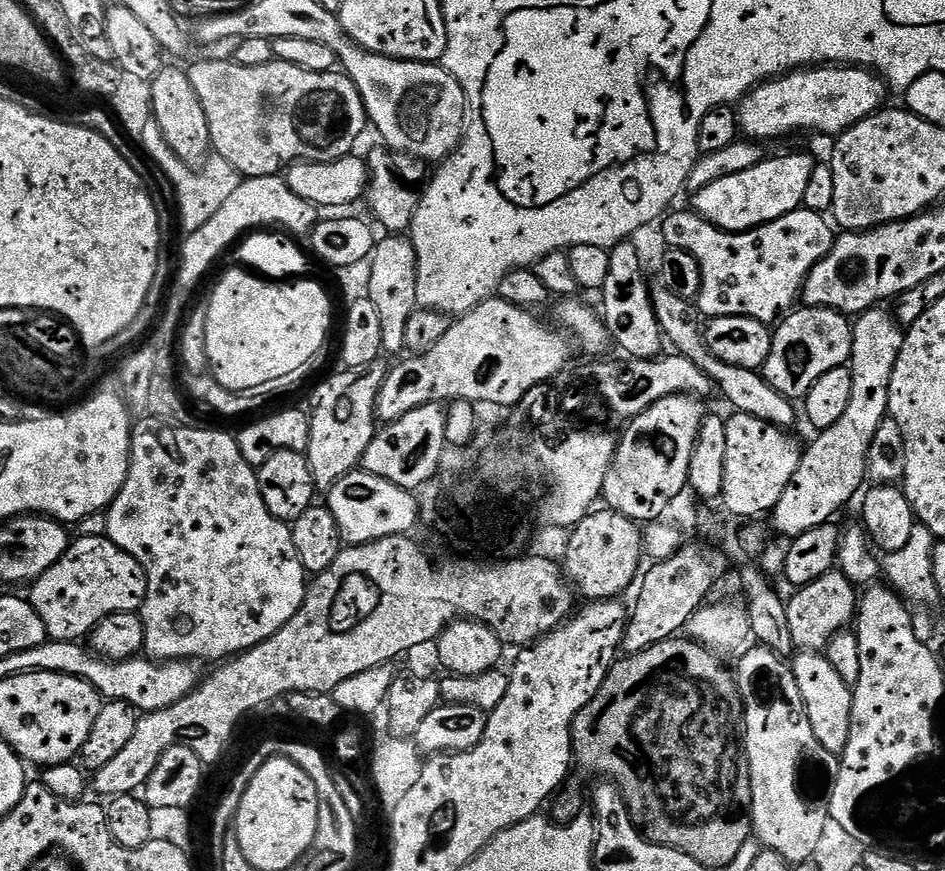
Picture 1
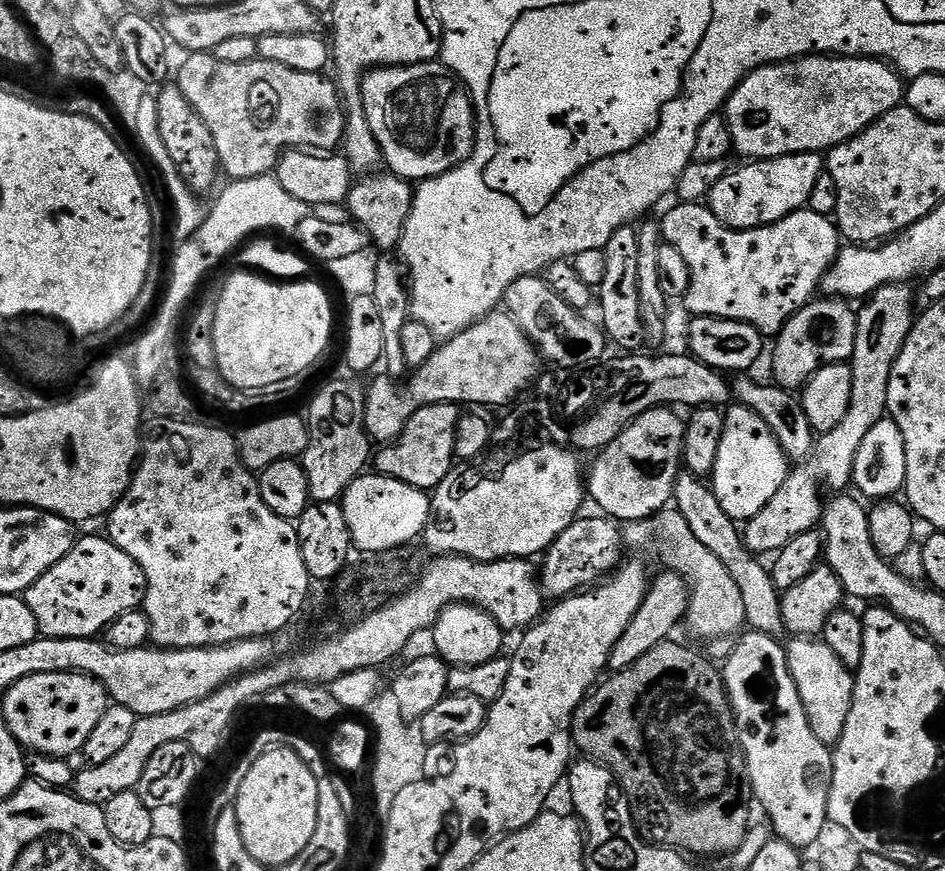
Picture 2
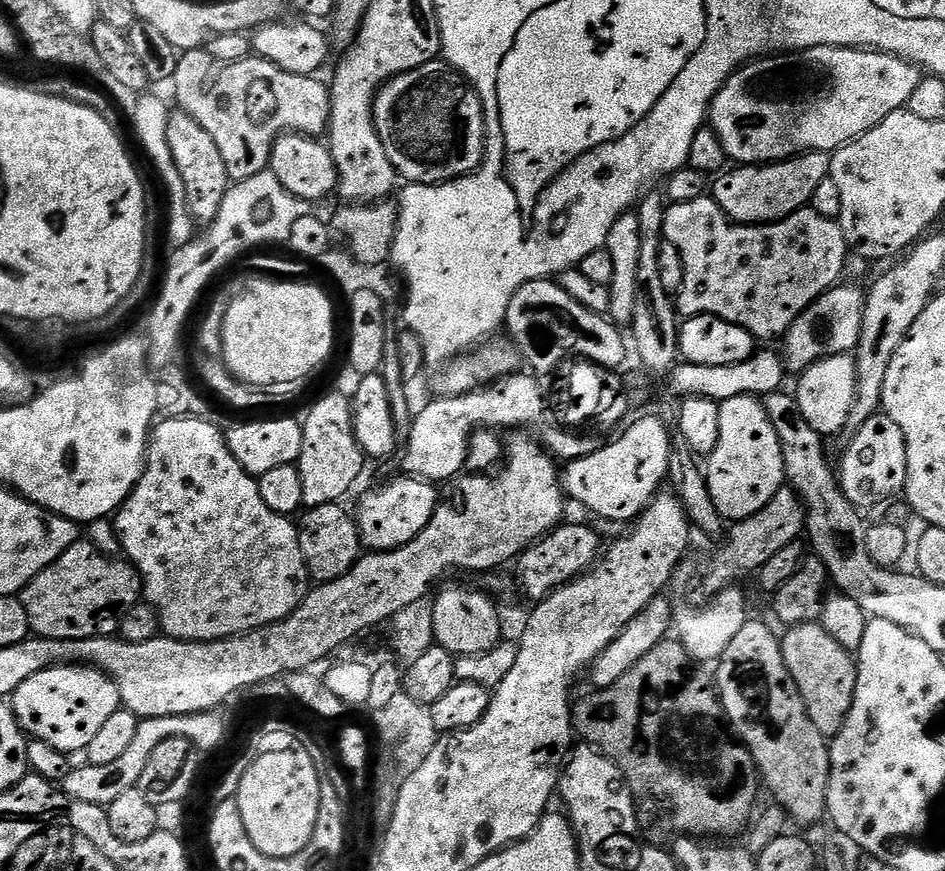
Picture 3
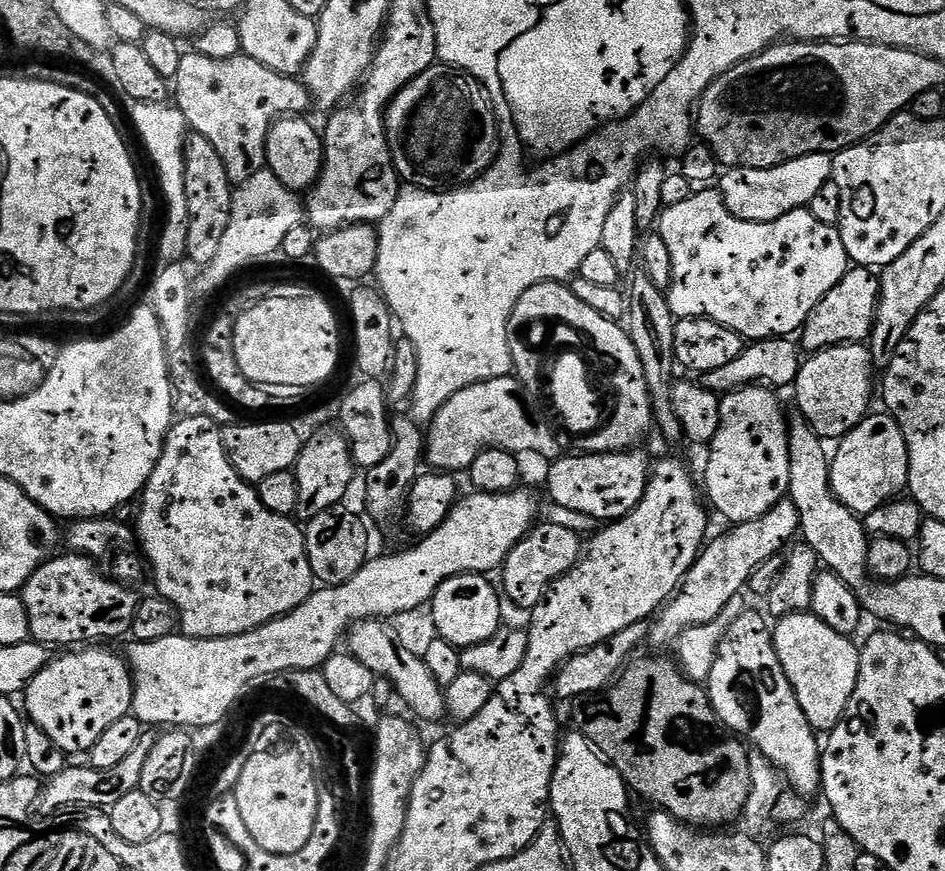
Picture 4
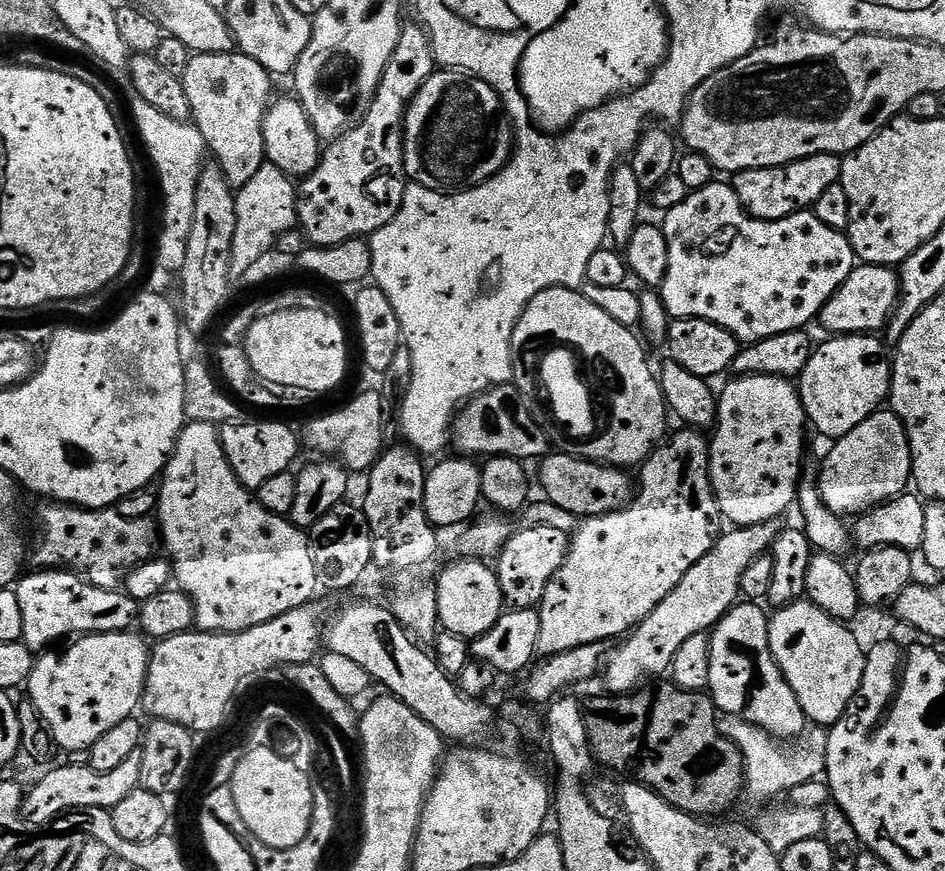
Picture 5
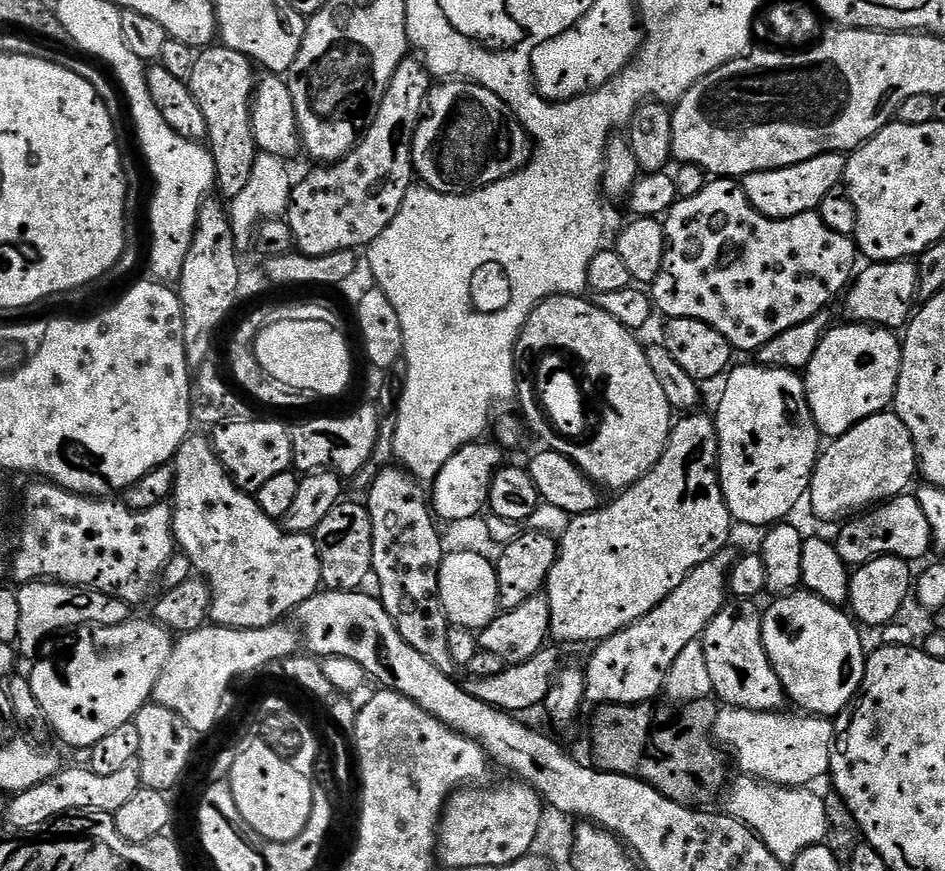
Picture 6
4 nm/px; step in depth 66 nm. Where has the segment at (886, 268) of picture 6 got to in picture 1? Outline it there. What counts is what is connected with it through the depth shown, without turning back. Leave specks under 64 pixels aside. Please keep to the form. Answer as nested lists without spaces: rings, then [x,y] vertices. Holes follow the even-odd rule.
[[[800,306],[789,311],[775,325],[770,354],[764,363],[762,375],[778,394],[790,401],[800,402],[807,396],[810,386],[822,378],[822,374],[845,367],[851,358],[852,324],[849,317],[832,308]]]

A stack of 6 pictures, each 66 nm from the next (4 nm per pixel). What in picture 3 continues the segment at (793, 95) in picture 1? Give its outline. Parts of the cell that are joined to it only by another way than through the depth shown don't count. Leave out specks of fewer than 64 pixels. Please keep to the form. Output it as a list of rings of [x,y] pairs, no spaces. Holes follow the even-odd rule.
[[[818,46],[817,48],[807,48],[804,52],[772,54],[767,58],[757,58],[733,72],[732,77],[722,86],[722,90],[718,90],[718,94],[712,99],[710,127],[718,134],[718,138],[726,150],[729,161],[735,162],[740,166],[774,164],[781,160],[791,160],[793,156],[802,156],[805,152],[827,152],[831,154],[836,149],[854,142],[863,132],[874,130],[874,126],[878,126],[878,122],[882,122],[882,118],[886,118],[890,114],[894,114],[899,108],[905,107],[910,94],[914,94],[914,90],[918,90],[921,79],[922,72],[917,65],[911,64],[909,60],[891,56],[888,52],[878,52],[862,48]]]

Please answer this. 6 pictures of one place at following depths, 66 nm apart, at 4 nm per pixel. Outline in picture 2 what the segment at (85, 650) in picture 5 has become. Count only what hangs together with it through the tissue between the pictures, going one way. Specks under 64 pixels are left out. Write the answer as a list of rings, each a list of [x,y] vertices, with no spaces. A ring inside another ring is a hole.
[[[73,671],[22,678],[3,693],[2,700],[2,718],[21,748],[32,754],[61,758],[72,758],[83,749],[110,703],[108,691],[94,677]]]

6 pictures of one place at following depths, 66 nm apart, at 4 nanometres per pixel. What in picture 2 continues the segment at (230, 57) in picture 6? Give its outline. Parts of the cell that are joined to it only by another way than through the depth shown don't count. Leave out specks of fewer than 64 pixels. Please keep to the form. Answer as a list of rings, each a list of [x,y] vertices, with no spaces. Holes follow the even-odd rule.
[[[211,52],[183,57],[178,83],[190,106],[206,122],[218,146],[218,158],[229,181],[269,175],[286,150],[315,150],[328,154],[344,142],[348,118],[340,89],[327,75],[290,70],[261,60],[227,64]]]

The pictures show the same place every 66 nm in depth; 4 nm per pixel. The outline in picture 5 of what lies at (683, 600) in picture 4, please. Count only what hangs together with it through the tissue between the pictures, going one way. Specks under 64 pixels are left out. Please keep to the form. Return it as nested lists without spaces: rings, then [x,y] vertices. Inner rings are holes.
[[[779,519],[768,520],[765,524],[751,524],[745,528],[733,527],[732,532],[717,535],[714,546],[706,558],[698,558],[686,578],[645,620],[640,621],[631,632],[619,641],[617,648],[609,651],[607,661],[602,669],[602,681],[609,693],[627,694],[635,692],[647,676],[660,676],[669,671],[674,662],[674,654],[682,650],[682,642],[694,638],[694,634],[708,634],[715,628],[729,610],[741,599],[740,583],[742,574],[750,567],[754,558],[765,555],[771,549],[776,536],[782,531]]]

